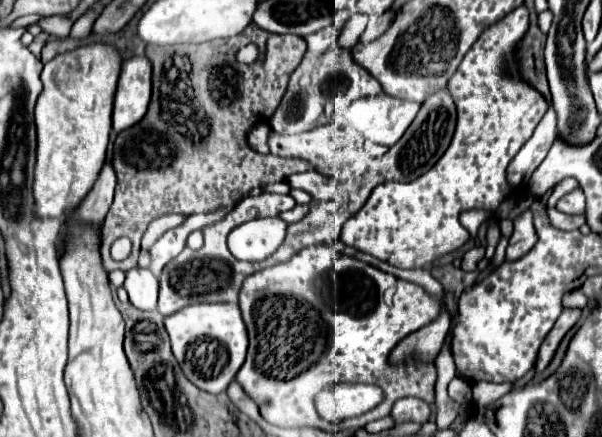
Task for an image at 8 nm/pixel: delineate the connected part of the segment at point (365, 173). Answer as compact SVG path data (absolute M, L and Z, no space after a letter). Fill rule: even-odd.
M447 88L437 90L421 104L413 124L407 128L407 132L401 136L401 140L397 144L393 144L383 156L373 158L371 154L367 154L367 143L375 144L375 142L371 142L359 134L359 130L355 128L353 112L349 108L351 108L351 104L343 110L335 110L330 123L313 128L309 132L303 132L303 134L291 134L291 136L277 134L277 132L269 134L271 154L307 160L313 170L339 180L341 198L337 202L327 204L327 208L331 208L333 216L345 218L345 222L363 208L371 190L377 184L383 184L387 180L415 180L421 174L425 174L449 148L451 138L455 134L455 124L457 124L457 108L455 108L455 102L453 102L449 90Z

